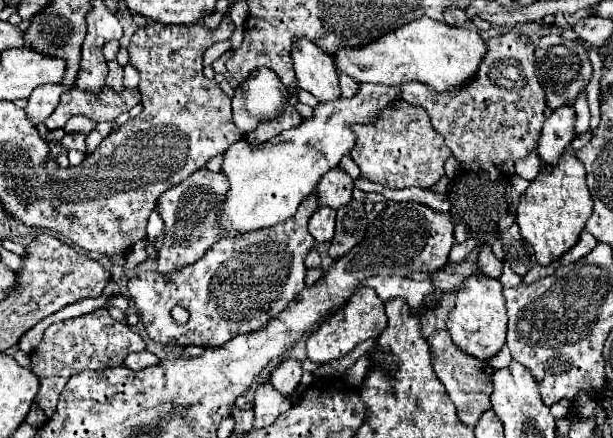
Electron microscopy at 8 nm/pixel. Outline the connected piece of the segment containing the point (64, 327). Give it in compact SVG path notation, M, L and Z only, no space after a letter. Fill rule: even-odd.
M95 310L91 314L49 326L49 330L43 336L43 342L29 354L33 372L41 382L39 394L35 398L37 406L45 412L47 418L51 418L55 414L59 394L67 384L69 376L73 376L73 372L121 366L129 352L141 352L141 350L145 350L143 338L137 332L129 330L129 326L113 320L107 310ZM57 326L59 332L53 332L53 328Z

